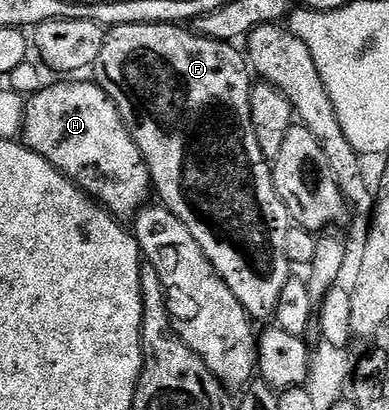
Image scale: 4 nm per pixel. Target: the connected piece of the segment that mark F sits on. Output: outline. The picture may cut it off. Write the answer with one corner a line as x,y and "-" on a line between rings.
127,22
124,26
114,26
106,33
103,46
99,51
97,62
91,67
92,77
98,86
107,92
107,96
112,99
118,97
117,90
121,93
120,101
129,102
121,112
121,119
125,121
125,127
131,132
131,136
137,141
139,152
143,156
145,166
149,170
149,180
152,189
159,197
160,205
169,209
172,214
179,216
183,224
191,231
191,236
195,236
195,241
199,243
199,248
211,260
215,272
235,292
235,300
243,304
243,308
254,320
260,318
272,319
277,312
279,304
279,292
283,292
283,284
291,277
291,263
285,251
285,241
287,232
291,225
291,219
287,208
279,200
279,196
273,190
273,172
270,159
265,157
264,152
259,148
259,140
255,140
253,125
249,119
249,91
251,89
250,71
247,69
247,58
241,54
232,42
220,42
214,38
204,38
201,34
187,29
181,24
170,24
167,22

